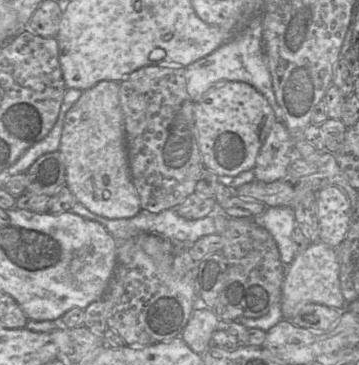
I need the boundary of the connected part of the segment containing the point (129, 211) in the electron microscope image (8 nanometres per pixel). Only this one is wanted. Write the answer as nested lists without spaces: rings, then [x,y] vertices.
[[[103,80],[84,90],[65,115],[59,149],[66,169],[66,186],[76,202],[108,219],[132,218],[142,210],[129,166],[119,89],[120,82]]]

